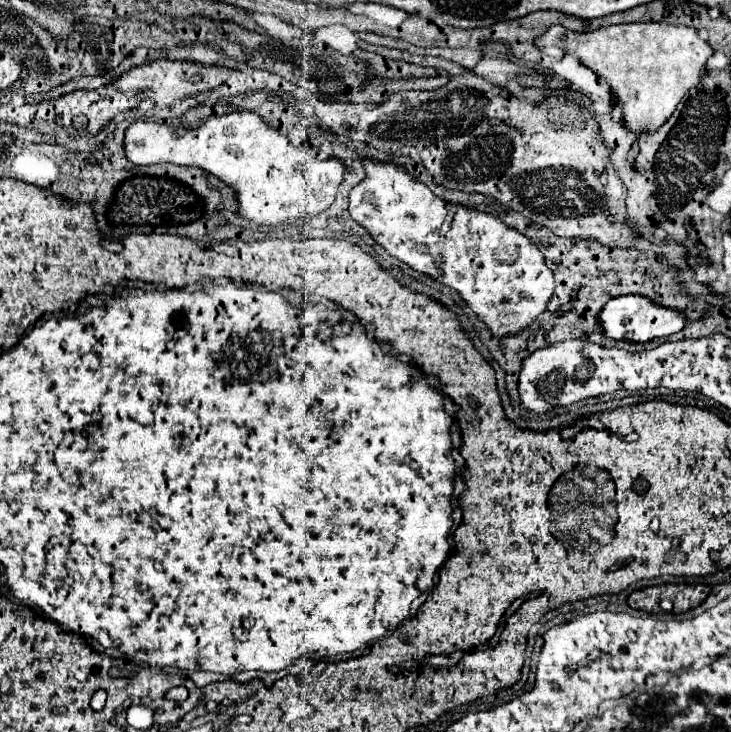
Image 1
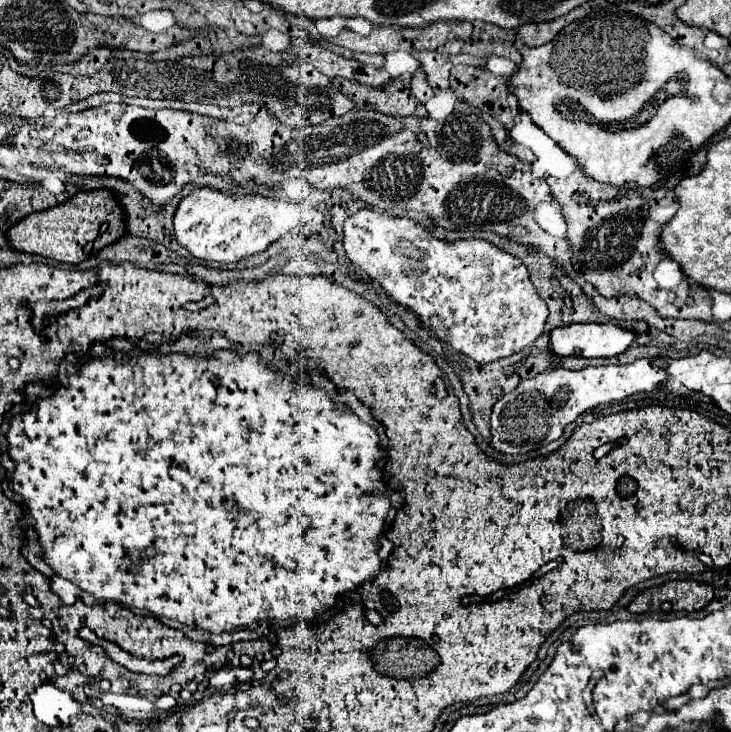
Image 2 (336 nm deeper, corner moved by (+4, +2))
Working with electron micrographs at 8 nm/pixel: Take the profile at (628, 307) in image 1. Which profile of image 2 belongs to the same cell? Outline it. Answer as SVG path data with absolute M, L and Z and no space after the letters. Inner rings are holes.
M570 323L558 327L550 335L550 347L558 355L580 355L580 357L614 357L624 353L634 341L636 333L612 323Z

